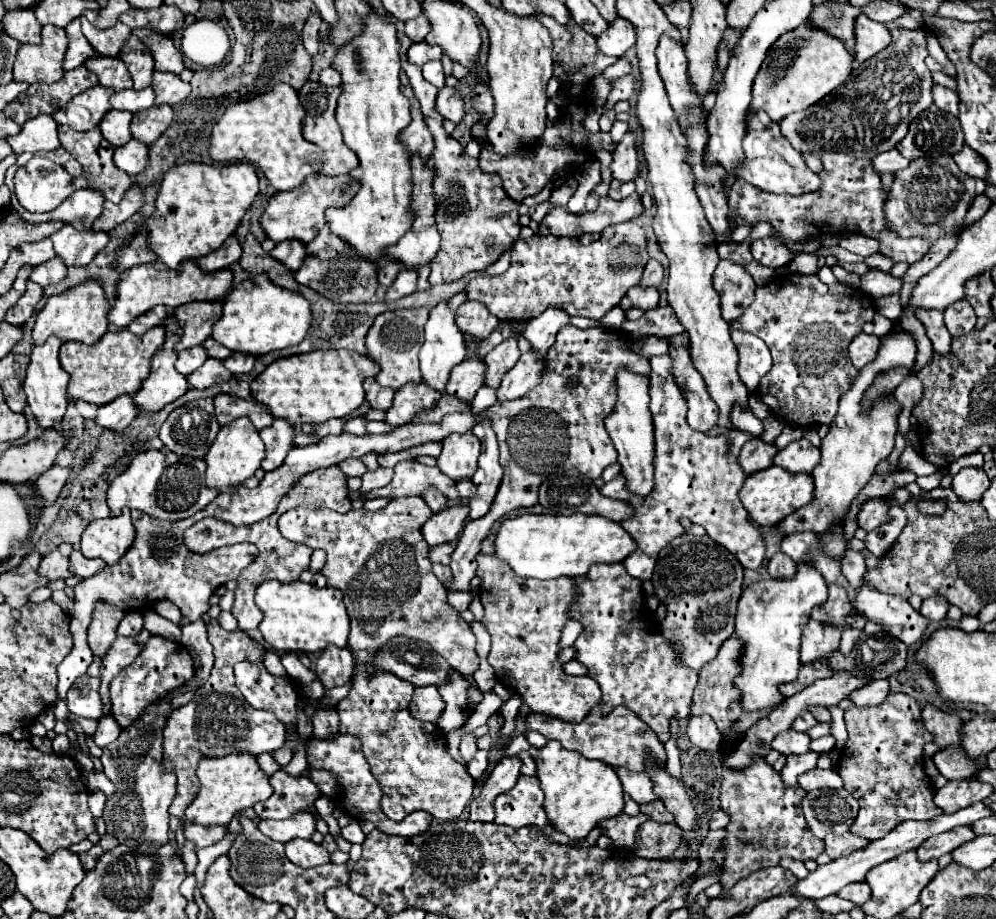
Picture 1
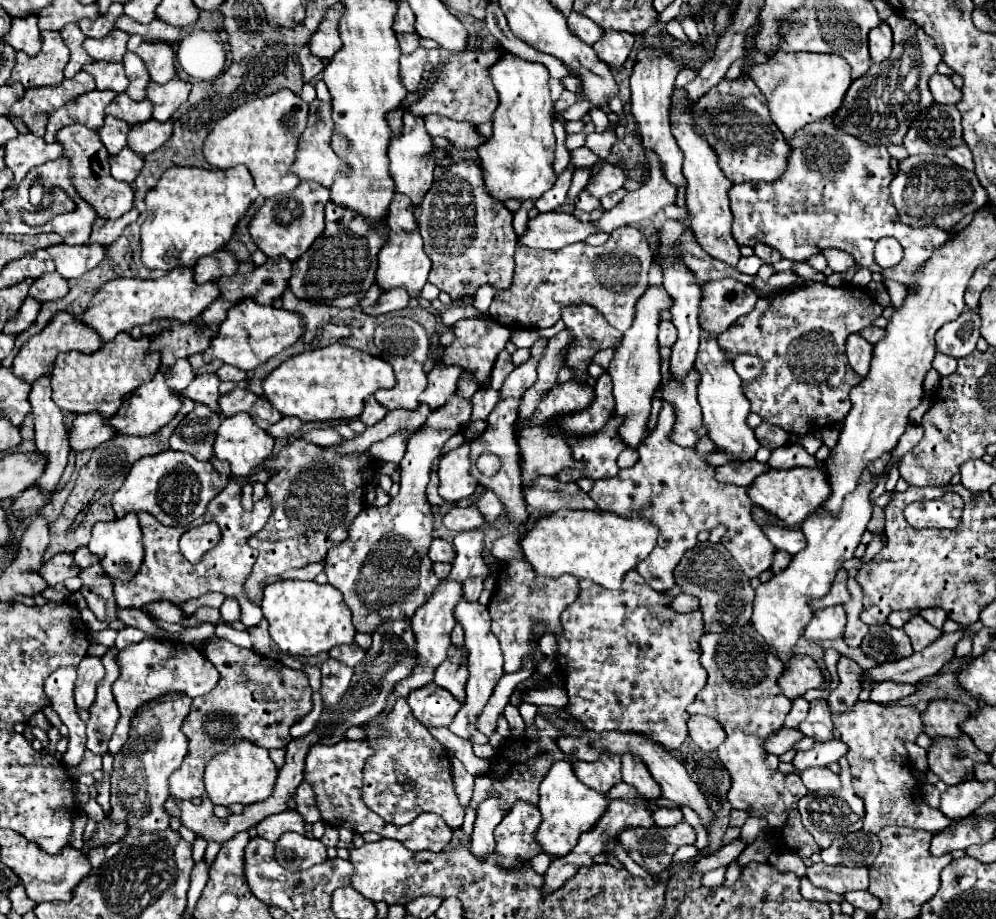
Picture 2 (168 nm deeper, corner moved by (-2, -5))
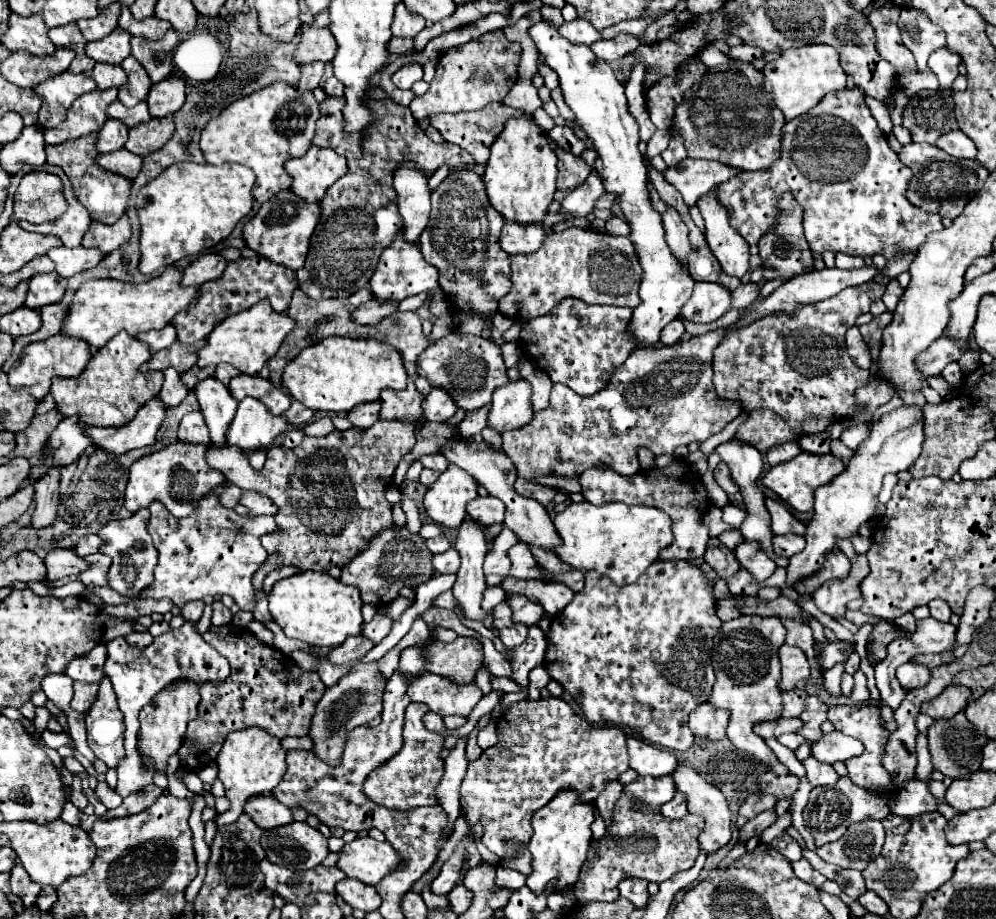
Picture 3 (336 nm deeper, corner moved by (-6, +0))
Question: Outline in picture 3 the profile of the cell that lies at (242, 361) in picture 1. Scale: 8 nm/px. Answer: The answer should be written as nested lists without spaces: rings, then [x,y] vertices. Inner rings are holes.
[[[220,363],[220,365],[216,367],[216,379],[222,381],[224,385],[228,385],[230,379],[236,377],[236,373],[238,373],[236,367],[232,367],[232,365],[228,365],[228,363]]]

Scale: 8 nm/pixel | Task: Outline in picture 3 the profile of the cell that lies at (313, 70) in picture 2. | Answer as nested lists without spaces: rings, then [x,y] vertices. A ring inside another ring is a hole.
[[[316,61],[316,63],[304,65],[296,89],[298,89],[298,91],[314,91],[316,87],[320,87],[322,75],[324,75],[324,63]]]

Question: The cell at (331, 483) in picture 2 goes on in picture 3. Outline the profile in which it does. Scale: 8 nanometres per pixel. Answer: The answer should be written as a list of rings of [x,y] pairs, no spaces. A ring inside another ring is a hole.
[[[376,421],[368,431],[348,429],[348,431],[332,431],[326,437],[304,437],[304,441],[296,449],[284,449],[284,447],[270,447],[268,459],[262,469],[254,469],[248,463],[248,457],[238,447],[210,447],[206,453],[208,465],[212,469],[218,469],[224,473],[224,477],[248,491],[258,491],[272,499],[272,503],[278,507],[278,513],[274,515],[278,529],[274,533],[262,535],[260,543],[268,551],[266,563],[256,571],[260,575],[254,575],[254,587],[260,591],[260,585],[264,577],[282,567],[282,565],[294,565],[302,571],[328,571],[330,567],[346,567],[364,547],[370,543],[372,537],[380,535],[388,527],[392,527],[392,503],[386,501],[384,493],[388,489],[388,483],[392,483],[396,465],[400,457],[404,457],[416,443],[416,423],[402,423],[402,421]]]

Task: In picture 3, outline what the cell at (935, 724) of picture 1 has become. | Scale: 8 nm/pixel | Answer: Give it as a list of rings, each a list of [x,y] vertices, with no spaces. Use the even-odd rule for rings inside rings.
[[[948,685],[936,699],[930,699],[928,703],[924,703],[922,713],[930,715],[932,719],[938,719],[938,717],[950,719],[968,705],[970,695],[972,695],[970,689],[964,685]]]

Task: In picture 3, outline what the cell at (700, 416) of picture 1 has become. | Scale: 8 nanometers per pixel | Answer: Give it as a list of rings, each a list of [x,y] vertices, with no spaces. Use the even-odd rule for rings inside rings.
[[[666,207],[664,215],[662,215],[662,221],[664,221],[666,241],[668,241],[670,249],[674,251],[674,255],[682,263],[686,263],[686,255],[688,255],[688,249],[690,249],[690,243],[688,243],[688,227],[684,225],[682,217],[678,215],[678,211],[672,209],[672,207]]]

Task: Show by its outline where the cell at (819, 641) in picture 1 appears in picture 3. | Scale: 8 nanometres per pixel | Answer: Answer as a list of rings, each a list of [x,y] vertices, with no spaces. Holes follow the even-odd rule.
[[[856,555],[850,563],[852,569],[848,577],[838,581],[828,581],[824,583],[824,587],[820,587],[820,591],[816,591],[816,595],[812,595],[816,607],[828,613],[830,617],[844,615],[846,603],[860,597],[860,583],[864,575],[868,575],[868,559],[866,555]]]

